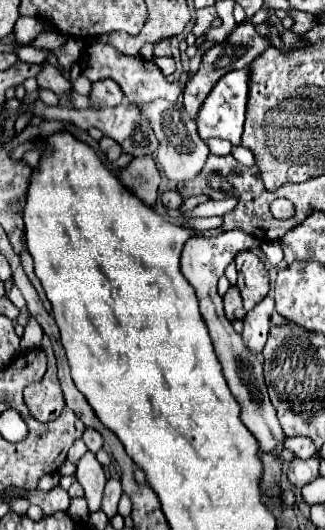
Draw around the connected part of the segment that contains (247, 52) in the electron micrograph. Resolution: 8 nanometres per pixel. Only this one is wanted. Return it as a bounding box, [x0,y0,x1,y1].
[183,20,269,120]

